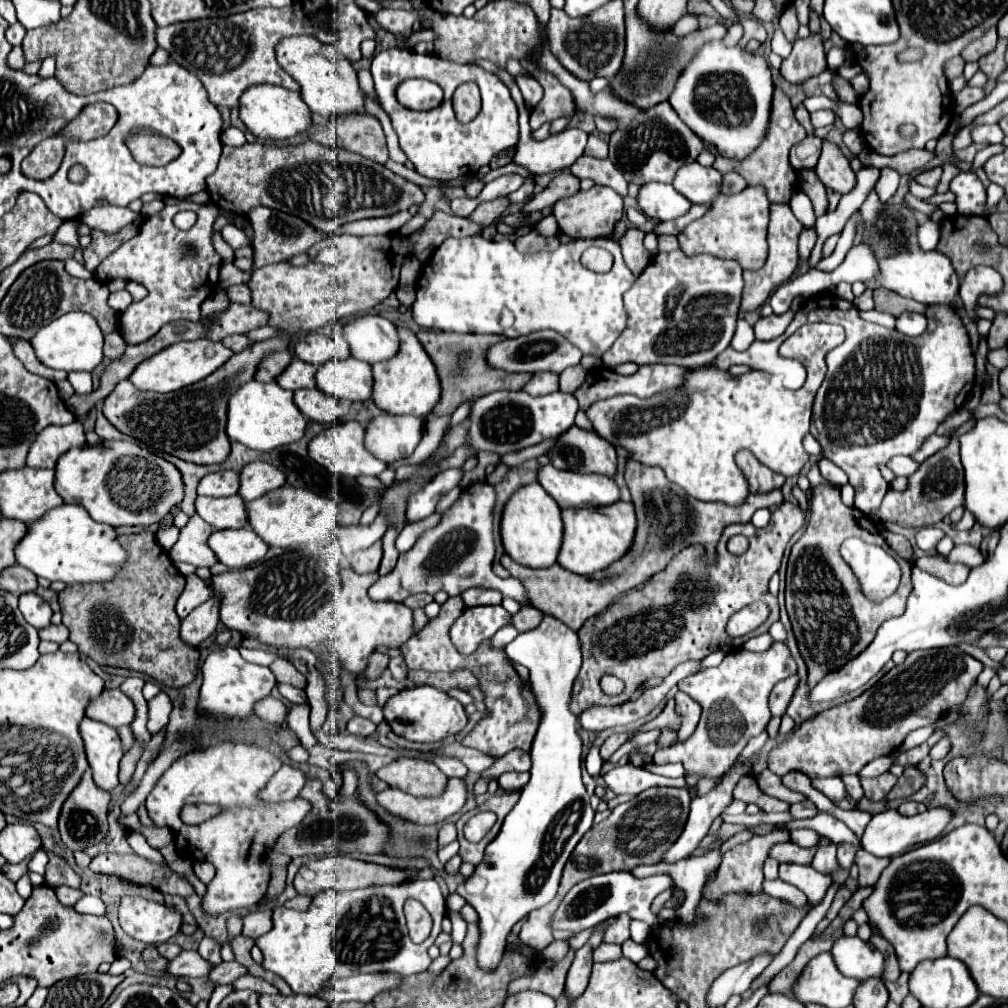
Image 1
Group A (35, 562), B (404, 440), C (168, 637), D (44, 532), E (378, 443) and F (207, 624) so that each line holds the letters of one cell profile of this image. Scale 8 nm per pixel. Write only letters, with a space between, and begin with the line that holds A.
A D
B E
C
F

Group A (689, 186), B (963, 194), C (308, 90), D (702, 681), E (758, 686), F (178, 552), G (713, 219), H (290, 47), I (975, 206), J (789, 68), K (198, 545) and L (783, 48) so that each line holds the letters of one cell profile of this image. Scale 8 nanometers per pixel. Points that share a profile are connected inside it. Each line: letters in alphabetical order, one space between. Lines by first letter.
A
B I
C H
D E
F K
G
J
L

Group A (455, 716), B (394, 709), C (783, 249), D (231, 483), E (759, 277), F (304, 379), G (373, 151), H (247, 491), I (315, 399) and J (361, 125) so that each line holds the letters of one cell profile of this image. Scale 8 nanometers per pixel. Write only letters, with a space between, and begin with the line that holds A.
A B
C E
D
F
G J
H
I

